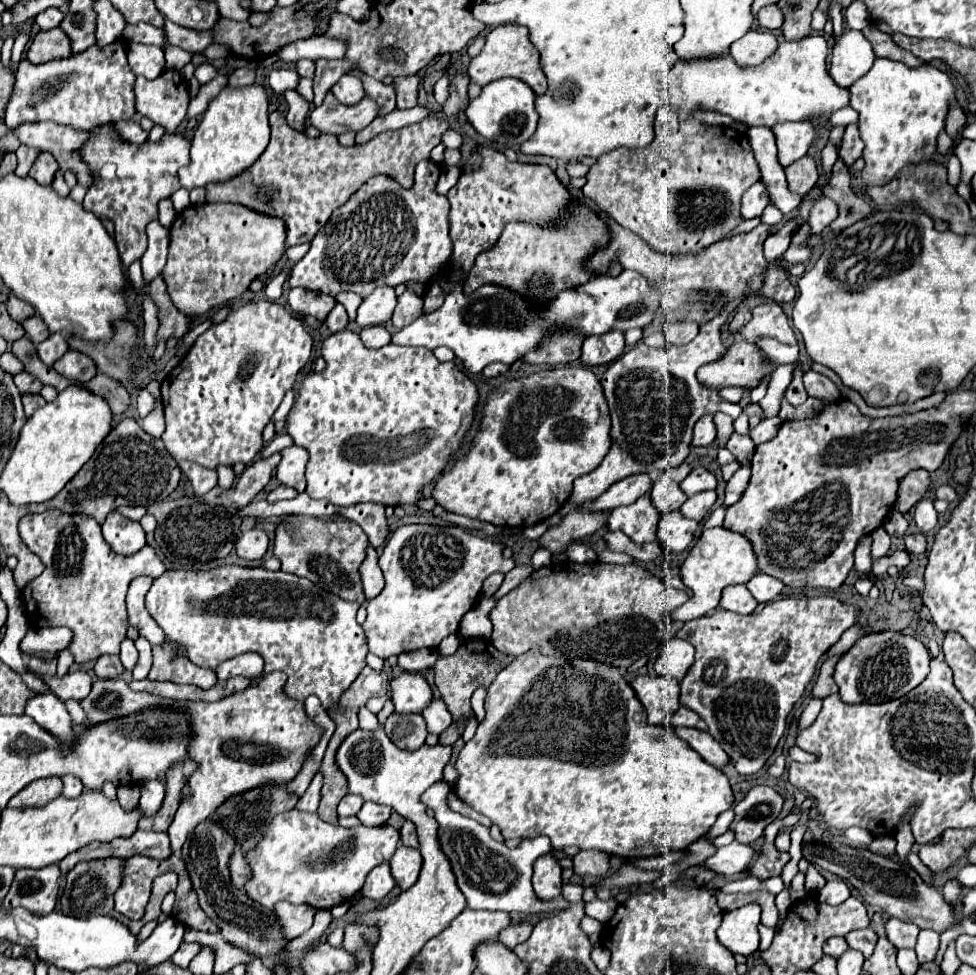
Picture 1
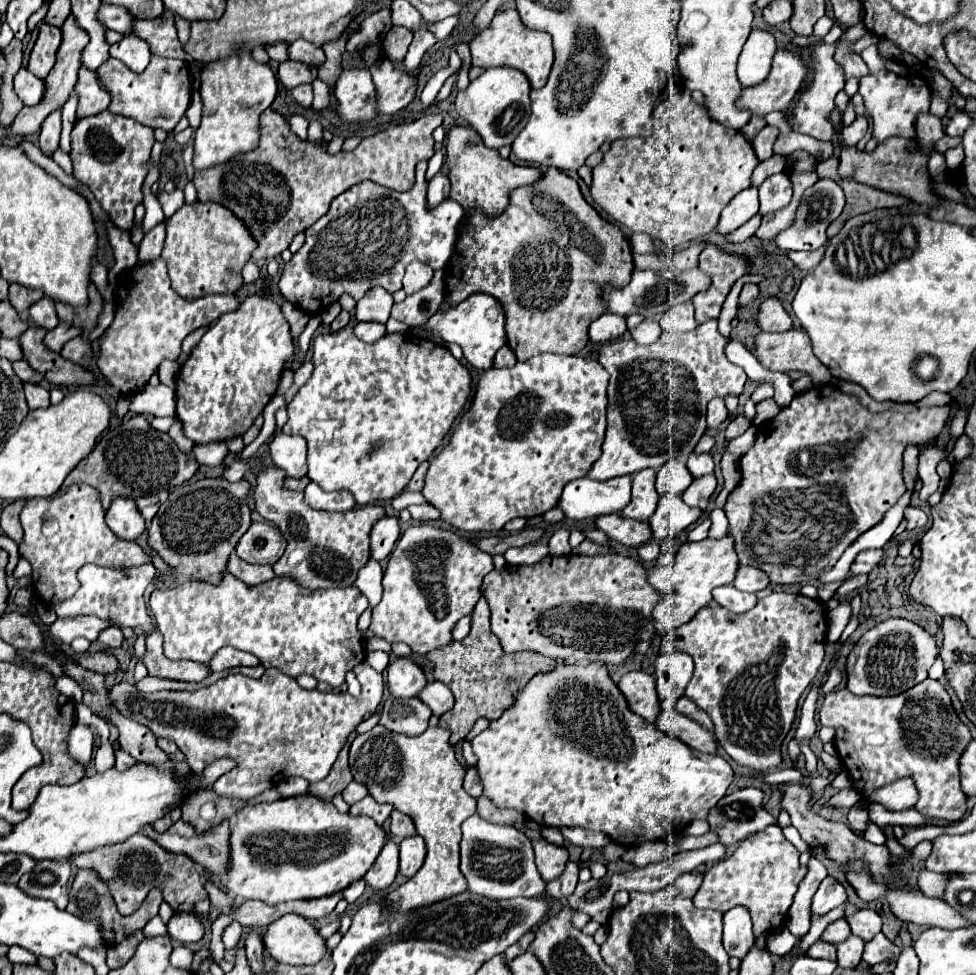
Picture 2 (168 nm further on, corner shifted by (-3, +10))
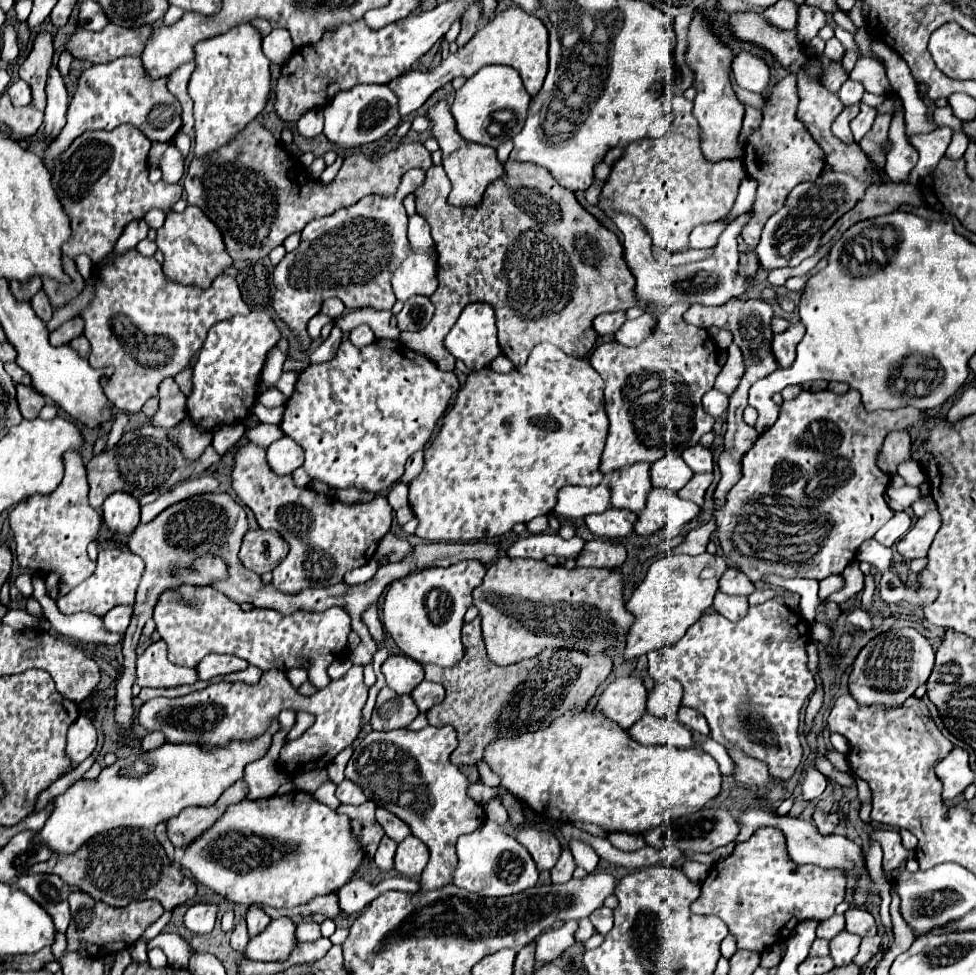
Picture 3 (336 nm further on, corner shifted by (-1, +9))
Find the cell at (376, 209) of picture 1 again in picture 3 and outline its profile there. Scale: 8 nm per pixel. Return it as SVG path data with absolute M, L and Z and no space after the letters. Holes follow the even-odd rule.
M410 169L404 173L394 195L368 195L348 209L340 209L328 217L310 221L302 229L300 245L294 251L286 253L284 259L276 265L276 293L272 297L272 309L298 337L300 351L308 351L312 343L306 331L308 321L330 297L338 297L346 305L346 309L392 309L396 297L392 293L390 277L410 251L410 243L406 237L408 217L402 199L410 195L418 185L422 185L422 181L424 171Z

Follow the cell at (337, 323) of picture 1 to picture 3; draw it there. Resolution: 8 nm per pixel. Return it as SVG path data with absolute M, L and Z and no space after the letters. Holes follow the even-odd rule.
M334 327L330 337L310 355L310 363L326 363L326 361L330 361L334 357L334 353L338 351L340 341L342 341L342 333L340 333L340 329Z

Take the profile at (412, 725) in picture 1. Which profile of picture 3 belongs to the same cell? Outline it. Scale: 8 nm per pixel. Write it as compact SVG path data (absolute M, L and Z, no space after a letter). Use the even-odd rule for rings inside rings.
M382 687L376 697L376 707L370 725L374 731L400 729L412 723L418 713L420 711L410 695L398 695L390 687Z

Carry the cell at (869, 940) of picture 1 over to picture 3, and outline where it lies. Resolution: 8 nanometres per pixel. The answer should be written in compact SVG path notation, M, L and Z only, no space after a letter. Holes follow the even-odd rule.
M848 909L846 911L846 931L856 933L860 937L876 935L874 917L866 909Z

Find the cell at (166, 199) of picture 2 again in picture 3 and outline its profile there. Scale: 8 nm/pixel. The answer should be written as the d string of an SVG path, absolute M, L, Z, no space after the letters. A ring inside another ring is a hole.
M120 125L114 131L88 131L74 139L74 143L62 153L62 159L58 157L52 169L52 185L56 191L56 197L62 201L62 207L66 209L66 215L70 217L72 225L72 237L62 245L62 253L68 257L76 257L80 253L86 253L94 263L102 261L106 255L112 253L118 237L122 235L124 227L134 221L142 219L150 209L158 207L162 211L170 211L170 207L180 199L182 187L177 184L169 184L159 181L155 184L148 181L148 151L150 141L132 125Z

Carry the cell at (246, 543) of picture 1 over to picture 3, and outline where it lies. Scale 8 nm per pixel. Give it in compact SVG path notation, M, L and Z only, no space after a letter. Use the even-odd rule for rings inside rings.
M248 531L242 541L240 561L246 569L262 575L272 571L288 553L286 541L274 531Z

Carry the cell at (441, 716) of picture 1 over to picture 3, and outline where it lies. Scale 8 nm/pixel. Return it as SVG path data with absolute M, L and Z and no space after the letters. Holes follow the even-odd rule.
M422 681L410 695L416 701L420 712L426 712L428 707L432 707L434 703L440 703L444 697L444 687L438 683L430 683L430 681Z

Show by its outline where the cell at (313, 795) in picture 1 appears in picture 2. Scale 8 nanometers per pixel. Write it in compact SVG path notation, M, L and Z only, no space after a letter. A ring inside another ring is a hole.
M368 662L358 664L354 672L362 684L358 698L304 690L278 668L266 670L258 680L244 674L228 674L196 692L160 690L146 694L134 684L118 682L108 690L108 698L112 708L150 728L156 738L174 740L186 754L194 774L200 774L216 758L226 756L234 760L236 768L220 776L212 790L218 796L250 800L274 788L282 776L302 776L312 784L328 776L348 734L376 712L384 694L384 678Z

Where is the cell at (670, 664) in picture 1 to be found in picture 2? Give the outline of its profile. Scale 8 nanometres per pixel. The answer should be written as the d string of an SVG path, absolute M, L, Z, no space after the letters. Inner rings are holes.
M686 652L660 654L656 662L656 682L658 694L662 700L662 708L674 708L676 700L684 694L688 680L692 678L694 664Z

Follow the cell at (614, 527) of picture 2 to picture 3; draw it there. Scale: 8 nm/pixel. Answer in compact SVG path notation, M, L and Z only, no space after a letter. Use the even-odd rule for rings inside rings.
M606 509L604 513L598 515L588 515L586 519L586 527L596 535L596 537L606 537L606 539L618 539L618 537L626 537L634 531L634 523L636 523L636 515L630 513L628 509Z

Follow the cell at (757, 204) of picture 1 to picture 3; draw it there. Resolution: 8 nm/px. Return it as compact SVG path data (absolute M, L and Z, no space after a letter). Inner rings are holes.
M720 221L696 227L696 229L690 233L688 249L710 249L710 247L714 247L722 231L724 231L724 225L722 225Z

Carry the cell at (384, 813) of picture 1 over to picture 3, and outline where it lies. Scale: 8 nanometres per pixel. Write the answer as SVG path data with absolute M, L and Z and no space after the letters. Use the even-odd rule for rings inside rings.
M366 801L364 805L358 805L358 807L340 805L336 809L336 813L348 815L352 833L354 833L356 841L360 843L360 847L362 847L366 857L374 857L374 851L376 851L380 839L384 837L384 829L374 819L374 811L376 811L376 803L374 801Z

